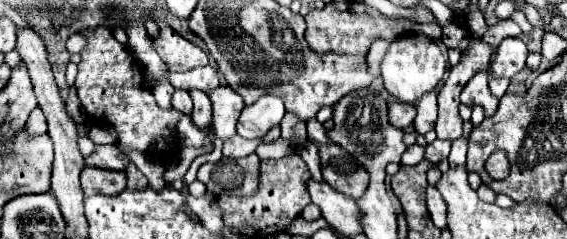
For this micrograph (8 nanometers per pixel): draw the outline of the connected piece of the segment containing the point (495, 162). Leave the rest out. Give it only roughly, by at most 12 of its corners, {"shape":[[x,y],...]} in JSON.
{"shape":[[507,154],[490,155],[485,169],[495,180],[509,176]]}

